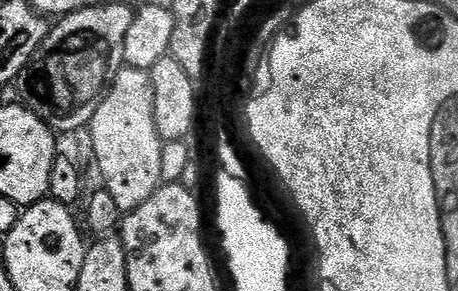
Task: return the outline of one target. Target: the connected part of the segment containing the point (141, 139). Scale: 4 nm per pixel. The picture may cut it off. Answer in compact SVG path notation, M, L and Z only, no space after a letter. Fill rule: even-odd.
M128 66L117 69L107 91L100 97L93 120L87 126L88 132L93 156L97 159L97 172L105 183L102 184L104 191L115 198L115 206L119 206L122 214L143 206L163 183L159 174L163 141L155 130L153 87L146 69Z

